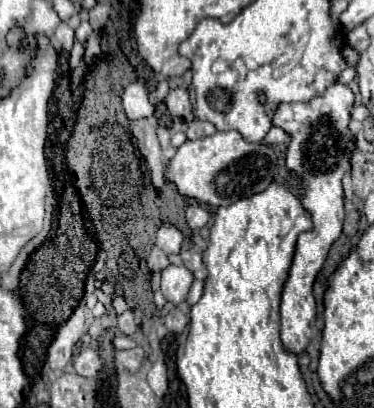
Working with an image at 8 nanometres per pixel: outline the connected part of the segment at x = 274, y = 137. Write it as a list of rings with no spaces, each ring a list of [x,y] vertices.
[[[273,126],[273,128],[267,132],[267,136],[263,138],[263,142],[265,142],[265,144],[287,144],[287,142],[289,142],[289,134],[287,134],[283,128]]]

